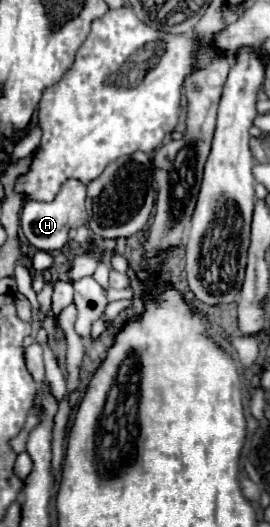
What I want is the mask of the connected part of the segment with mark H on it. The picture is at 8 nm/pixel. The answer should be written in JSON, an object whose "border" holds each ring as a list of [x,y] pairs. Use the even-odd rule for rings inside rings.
{"border":[[[66,180],[64,186],[60,188],[58,196],[52,202],[36,202],[36,200],[26,200],[22,214],[20,214],[20,228],[26,236],[26,240],[44,252],[54,252],[60,250],[68,244],[68,230],[78,228],[86,224],[88,214],[84,206],[86,198],[86,186],[80,184],[80,180]]]}

